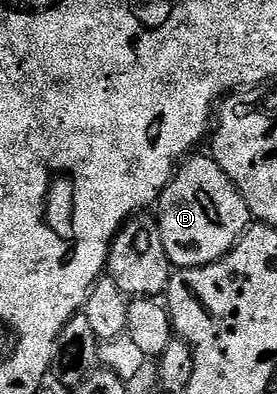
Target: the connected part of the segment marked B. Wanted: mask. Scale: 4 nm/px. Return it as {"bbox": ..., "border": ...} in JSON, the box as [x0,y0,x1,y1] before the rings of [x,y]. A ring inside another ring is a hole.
{"bbox":[155,155,251,269],"border":[[[212,155],[188,157],[174,172],[169,184],[161,191],[161,199],[155,208],[155,219],[159,226],[159,234],[163,234],[163,250],[167,250],[167,258],[174,269],[198,268],[207,266],[229,253],[241,235],[251,226],[249,207],[241,191],[234,186],[231,178],[213,161]]]}

